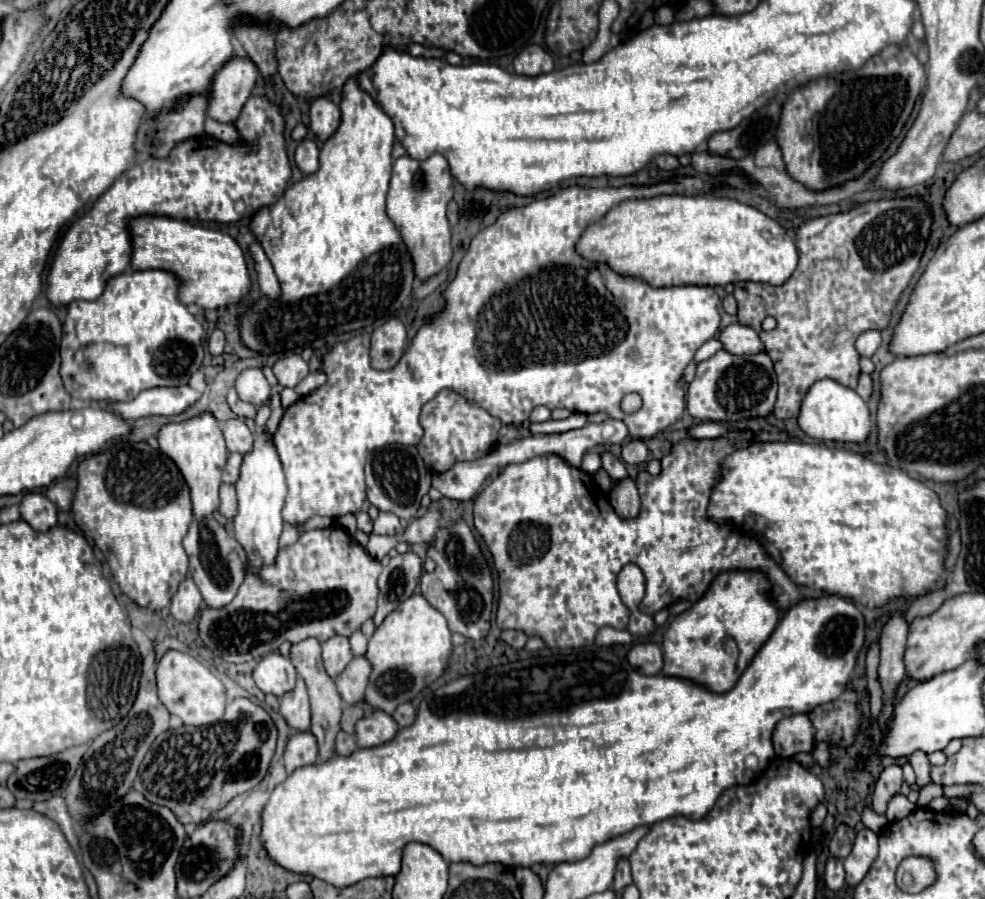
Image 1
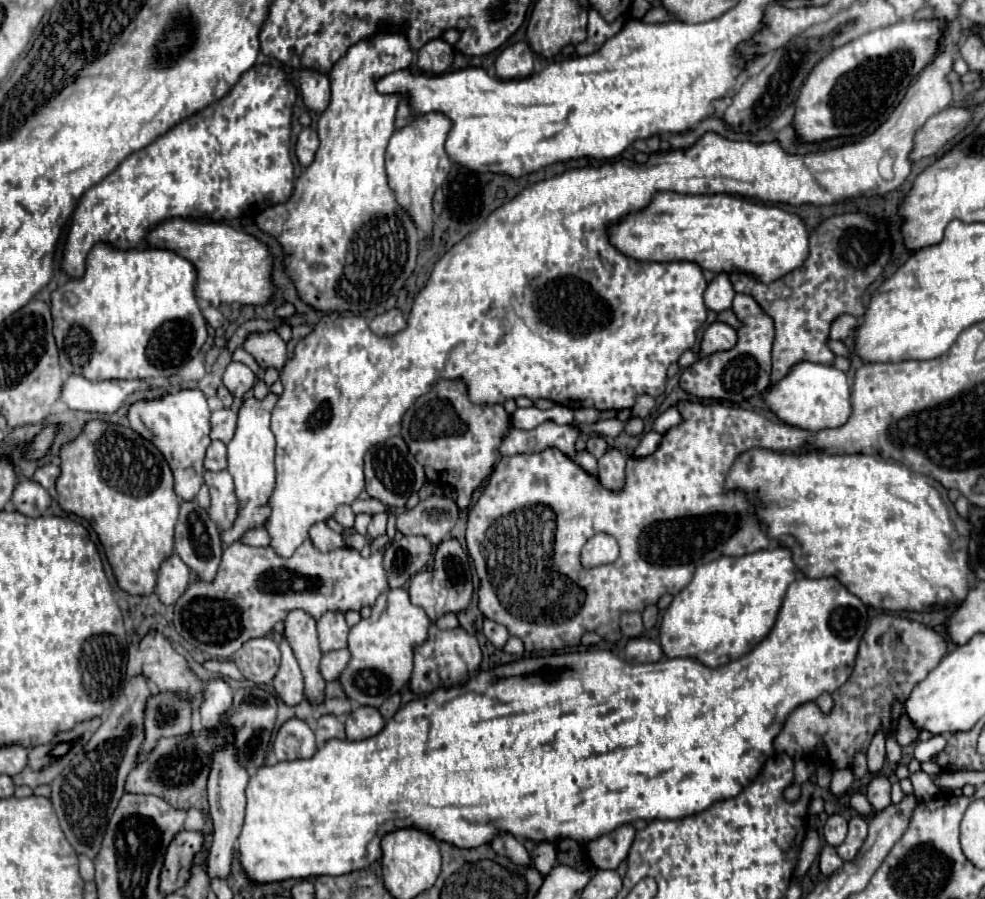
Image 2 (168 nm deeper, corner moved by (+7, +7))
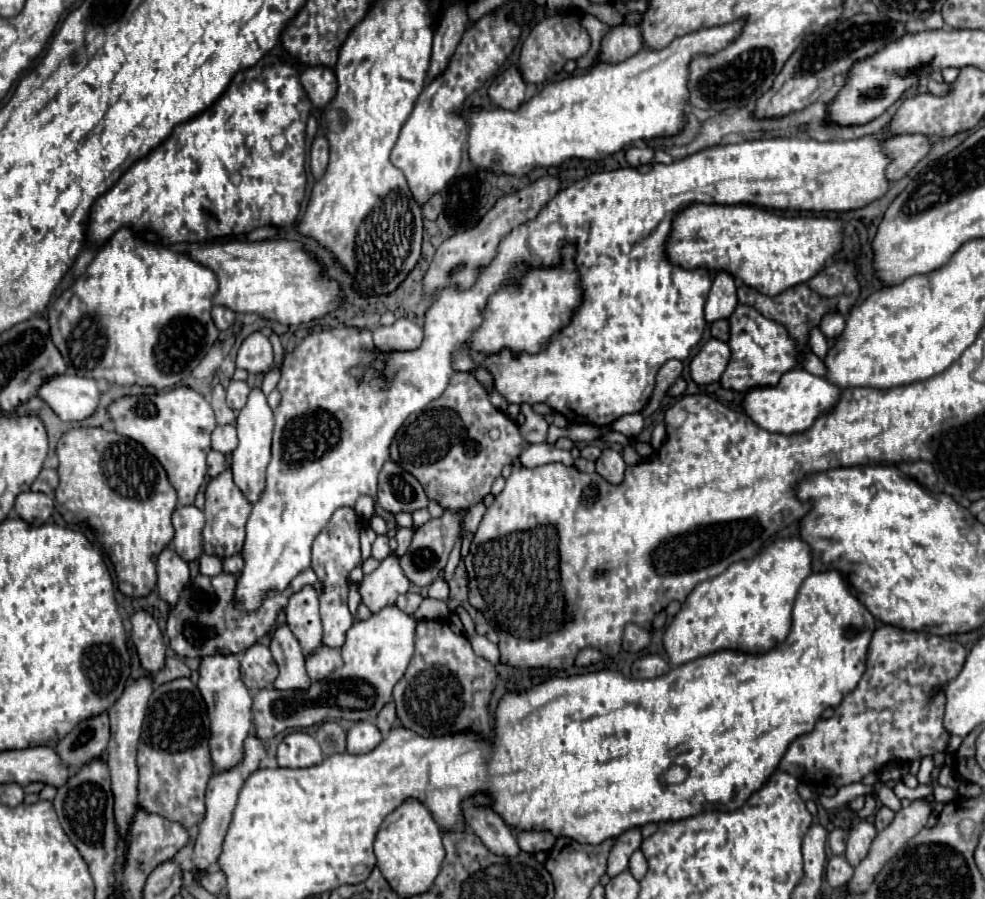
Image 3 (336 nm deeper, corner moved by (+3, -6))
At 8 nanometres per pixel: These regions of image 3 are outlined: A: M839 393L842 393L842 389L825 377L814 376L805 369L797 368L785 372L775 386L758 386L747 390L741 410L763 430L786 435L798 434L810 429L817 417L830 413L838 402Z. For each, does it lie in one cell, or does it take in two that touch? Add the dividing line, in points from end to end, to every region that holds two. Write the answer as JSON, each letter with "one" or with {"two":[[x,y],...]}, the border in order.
{"A":"one"}

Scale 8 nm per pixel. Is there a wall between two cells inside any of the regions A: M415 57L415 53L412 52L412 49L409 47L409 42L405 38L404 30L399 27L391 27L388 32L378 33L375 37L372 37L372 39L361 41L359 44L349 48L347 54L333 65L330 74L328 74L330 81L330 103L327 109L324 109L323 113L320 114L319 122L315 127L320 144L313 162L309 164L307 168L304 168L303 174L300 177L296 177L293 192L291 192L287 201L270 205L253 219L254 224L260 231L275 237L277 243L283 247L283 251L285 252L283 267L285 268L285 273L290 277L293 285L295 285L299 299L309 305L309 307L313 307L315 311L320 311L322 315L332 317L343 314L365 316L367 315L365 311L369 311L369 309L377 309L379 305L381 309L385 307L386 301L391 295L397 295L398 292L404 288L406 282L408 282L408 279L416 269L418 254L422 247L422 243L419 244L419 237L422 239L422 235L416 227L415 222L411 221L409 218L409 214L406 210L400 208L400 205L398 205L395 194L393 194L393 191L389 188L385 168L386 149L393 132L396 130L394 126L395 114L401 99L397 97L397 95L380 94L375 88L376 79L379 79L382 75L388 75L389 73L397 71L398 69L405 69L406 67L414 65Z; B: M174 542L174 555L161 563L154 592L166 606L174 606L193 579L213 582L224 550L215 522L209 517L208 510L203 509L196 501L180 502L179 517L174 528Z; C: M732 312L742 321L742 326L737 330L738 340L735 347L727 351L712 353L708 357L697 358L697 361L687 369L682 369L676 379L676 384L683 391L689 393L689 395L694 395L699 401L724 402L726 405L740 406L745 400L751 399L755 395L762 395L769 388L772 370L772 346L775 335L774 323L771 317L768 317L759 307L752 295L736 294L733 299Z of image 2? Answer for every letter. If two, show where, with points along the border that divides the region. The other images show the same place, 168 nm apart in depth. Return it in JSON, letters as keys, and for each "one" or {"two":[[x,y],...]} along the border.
{"A":"one","B":{"two":[[174,554],[189,569],[193,578]]},"C":"one"}

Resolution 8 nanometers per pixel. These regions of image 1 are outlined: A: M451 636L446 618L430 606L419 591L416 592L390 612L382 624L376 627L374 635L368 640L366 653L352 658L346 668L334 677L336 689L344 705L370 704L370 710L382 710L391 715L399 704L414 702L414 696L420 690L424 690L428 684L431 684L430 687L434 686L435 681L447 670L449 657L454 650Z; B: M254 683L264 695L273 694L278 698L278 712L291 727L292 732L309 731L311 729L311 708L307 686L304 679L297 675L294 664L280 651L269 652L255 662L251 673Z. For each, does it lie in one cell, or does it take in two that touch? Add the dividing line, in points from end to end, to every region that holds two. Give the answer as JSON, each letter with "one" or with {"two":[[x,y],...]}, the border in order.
{"A":{"two":[[364,655],[370,664],[370,672],[363,692],[364,702]]},"B":{"two":[[297,675],[293,686],[278,698]]}}

